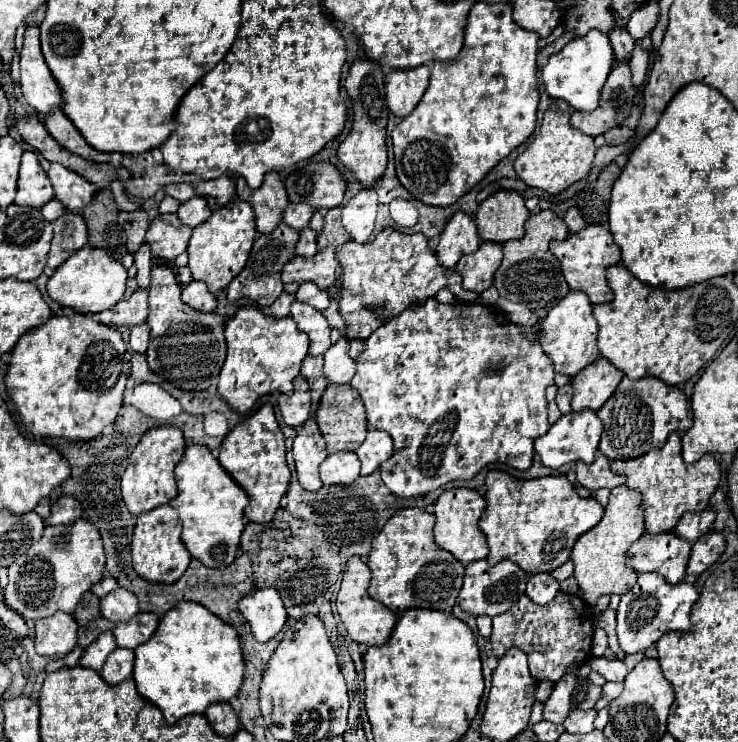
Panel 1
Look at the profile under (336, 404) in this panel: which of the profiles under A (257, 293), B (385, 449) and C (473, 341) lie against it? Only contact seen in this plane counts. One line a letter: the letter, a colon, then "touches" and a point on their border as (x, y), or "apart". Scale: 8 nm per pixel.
A: apart
B: touches (363, 440)
C: touches (362, 402)

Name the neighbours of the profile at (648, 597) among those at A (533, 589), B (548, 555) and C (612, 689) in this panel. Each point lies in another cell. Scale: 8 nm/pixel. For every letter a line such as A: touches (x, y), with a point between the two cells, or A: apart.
A: apart
B: apart
C: apart

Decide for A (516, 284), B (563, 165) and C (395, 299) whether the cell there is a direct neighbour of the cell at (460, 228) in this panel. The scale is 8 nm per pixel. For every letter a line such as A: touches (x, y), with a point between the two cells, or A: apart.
A: apart
B: apart
C: touches (441, 263)

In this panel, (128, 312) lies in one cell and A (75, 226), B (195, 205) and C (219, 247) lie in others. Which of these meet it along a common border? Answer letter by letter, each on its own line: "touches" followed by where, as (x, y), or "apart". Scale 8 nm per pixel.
A: apart
B: apart
C: apart

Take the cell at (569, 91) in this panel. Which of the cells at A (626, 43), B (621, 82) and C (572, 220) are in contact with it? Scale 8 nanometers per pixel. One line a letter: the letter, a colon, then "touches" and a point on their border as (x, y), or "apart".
A: touches (611, 47)
B: touches (599, 92)
C: apart

